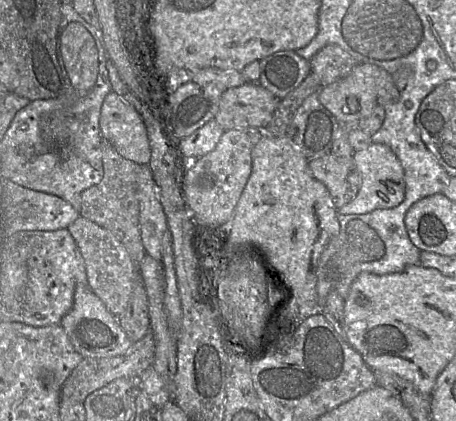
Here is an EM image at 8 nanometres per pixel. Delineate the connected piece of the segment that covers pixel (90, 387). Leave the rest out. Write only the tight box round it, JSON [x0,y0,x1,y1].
[61,332,155,403]

